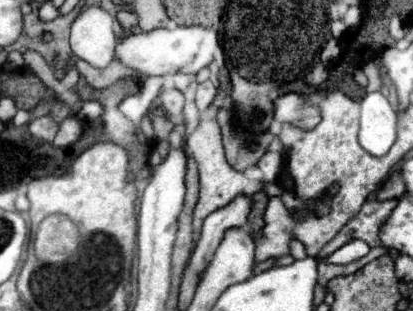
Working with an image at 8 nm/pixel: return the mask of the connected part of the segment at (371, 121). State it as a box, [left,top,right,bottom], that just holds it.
[361,91,397,155]

